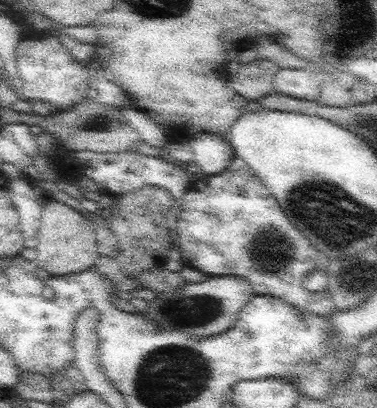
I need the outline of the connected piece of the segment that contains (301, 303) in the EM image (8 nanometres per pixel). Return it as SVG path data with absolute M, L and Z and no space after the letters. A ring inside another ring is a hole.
M235 156L219 174L191 180L189 190L181 200L181 212L177 216L177 240L181 262L187 268L201 270L207 276L243 276L253 286L255 296L275 296L279 300L287 300L287 304L293 304L303 312L313 312L319 316L331 316L335 312L335 302L331 302L327 290L309 292L303 286L303 280L309 272L327 268L327 258L317 252L309 240L297 232L297 228L293 228L269 190L261 184L261 180L255 178L247 162L239 156Z

